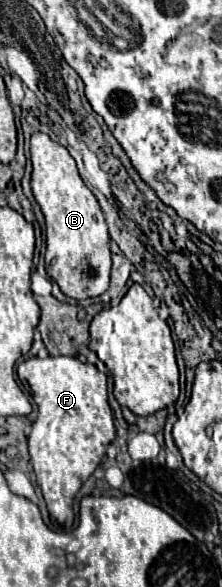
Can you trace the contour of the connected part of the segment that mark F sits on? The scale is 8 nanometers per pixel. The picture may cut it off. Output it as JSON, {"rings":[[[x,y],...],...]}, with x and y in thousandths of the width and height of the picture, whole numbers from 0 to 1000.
{"rings":[[[288,605],[207,612],[144,608],[90,618],[72,632],[81,646],[135,656],[144,680],[171,690],[171,710],[126,744],[167,828],[198,840],[225,881],[288,901],[315,901],[333,891],[333,843],[450,792],[477,761],[523,741],[505,697],[486,690],[486,639],[405,618]]]}

